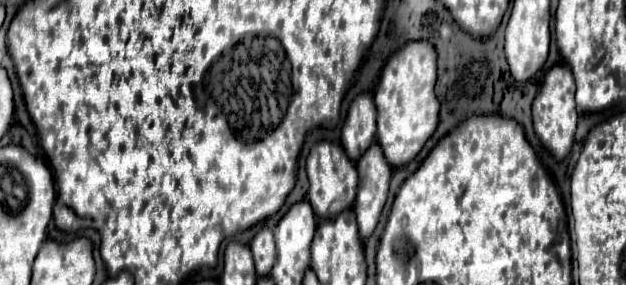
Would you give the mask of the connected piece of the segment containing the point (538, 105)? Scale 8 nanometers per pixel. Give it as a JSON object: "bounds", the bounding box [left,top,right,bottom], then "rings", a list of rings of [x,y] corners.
{"bounds":[533,64,579,160],"rings":[[[555,64],[545,74],[539,85],[537,96],[533,100],[533,126],[543,146],[551,150],[557,160],[563,160],[569,154],[573,146],[577,120],[579,120],[579,114],[577,114],[577,104],[575,104],[575,76],[569,66]]]}

